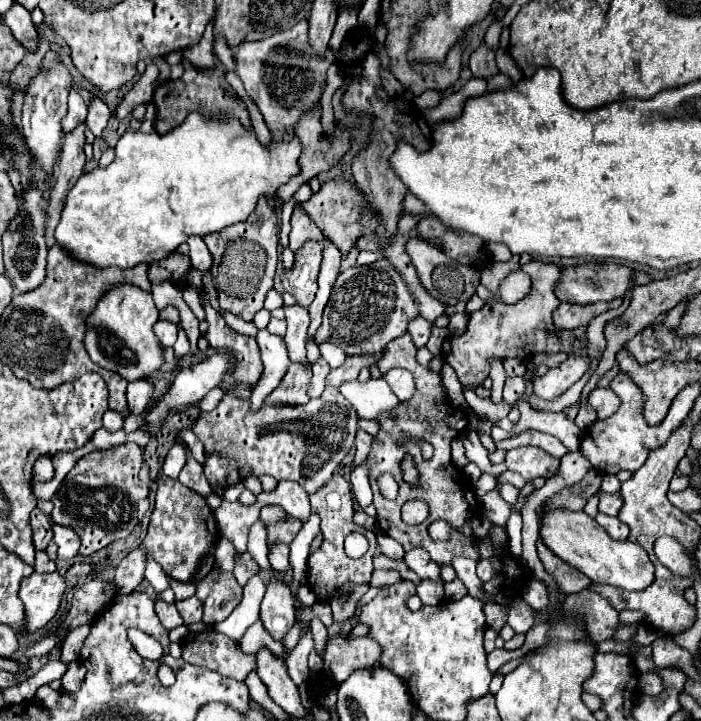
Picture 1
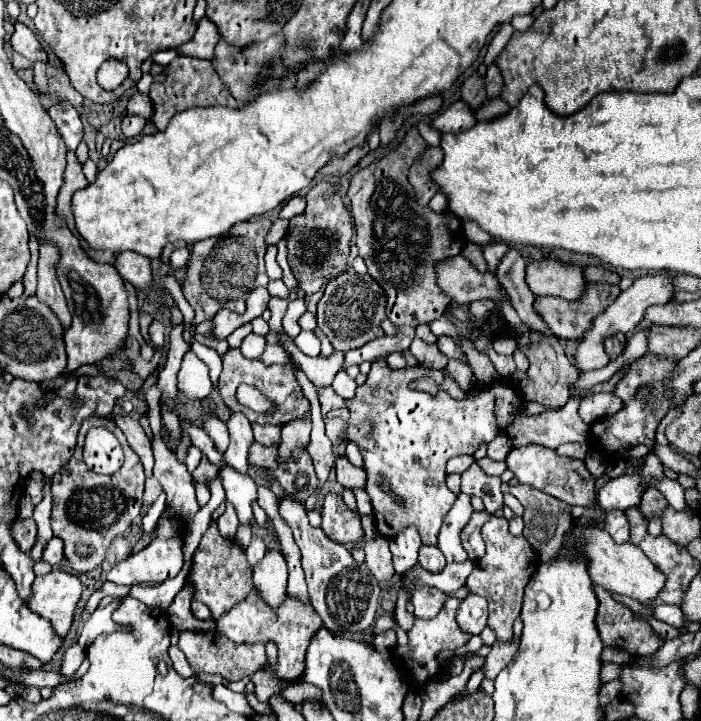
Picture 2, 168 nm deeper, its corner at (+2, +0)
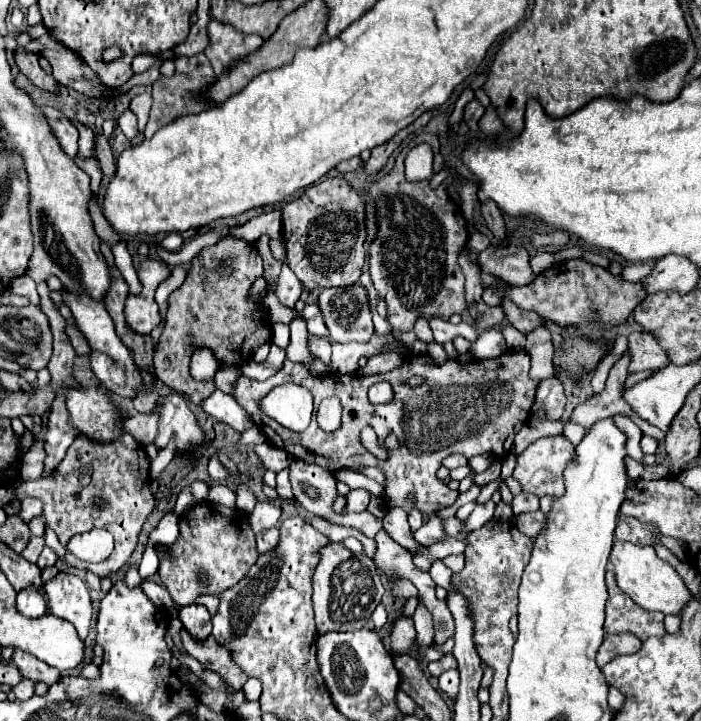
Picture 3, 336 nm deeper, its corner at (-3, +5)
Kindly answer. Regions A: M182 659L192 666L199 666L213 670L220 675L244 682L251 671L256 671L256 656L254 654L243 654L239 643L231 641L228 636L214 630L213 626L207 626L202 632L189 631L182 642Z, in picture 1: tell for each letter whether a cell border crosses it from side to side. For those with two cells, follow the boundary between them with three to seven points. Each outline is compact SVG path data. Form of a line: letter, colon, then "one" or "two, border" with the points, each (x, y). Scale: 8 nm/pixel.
A: one

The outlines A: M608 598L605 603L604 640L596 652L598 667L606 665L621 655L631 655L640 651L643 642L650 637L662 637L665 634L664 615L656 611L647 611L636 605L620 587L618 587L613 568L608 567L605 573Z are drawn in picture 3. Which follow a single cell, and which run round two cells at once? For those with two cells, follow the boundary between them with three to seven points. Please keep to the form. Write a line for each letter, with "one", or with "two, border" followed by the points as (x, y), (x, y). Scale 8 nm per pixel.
A: two, border (605, 633), (631, 632), (642, 642)

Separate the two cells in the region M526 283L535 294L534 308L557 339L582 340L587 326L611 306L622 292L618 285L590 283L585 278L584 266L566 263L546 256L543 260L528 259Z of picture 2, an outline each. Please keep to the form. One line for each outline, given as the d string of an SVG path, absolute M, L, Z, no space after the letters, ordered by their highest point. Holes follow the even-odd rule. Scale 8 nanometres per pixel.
M546 256L543 260L527 260L526 283L536 297L553 296L575 302L585 294L590 282L585 278L584 266Z
M589 283L585 294L575 302L553 296L535 297L534 308L557 339L582 340L587 326L590 326L596 316L599 316L607 307L611 306L621 292L622 290L619 289L618 285Z

